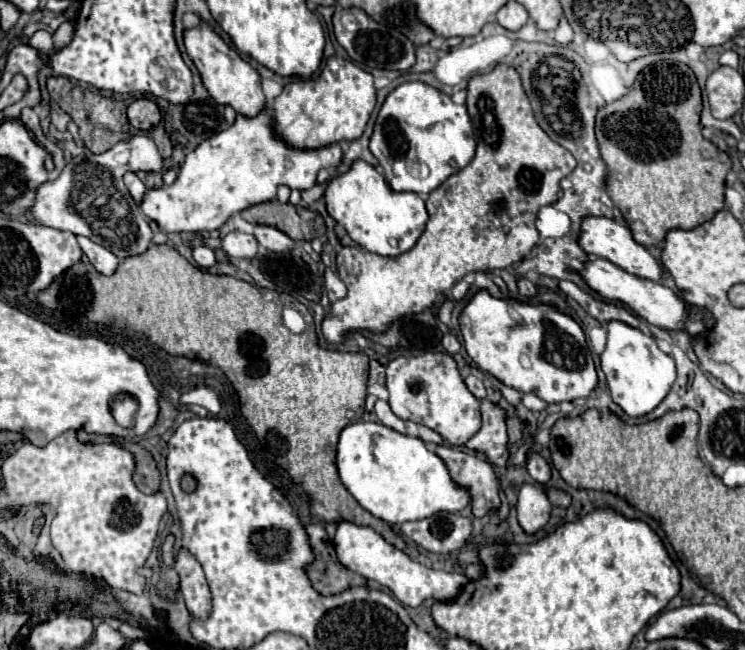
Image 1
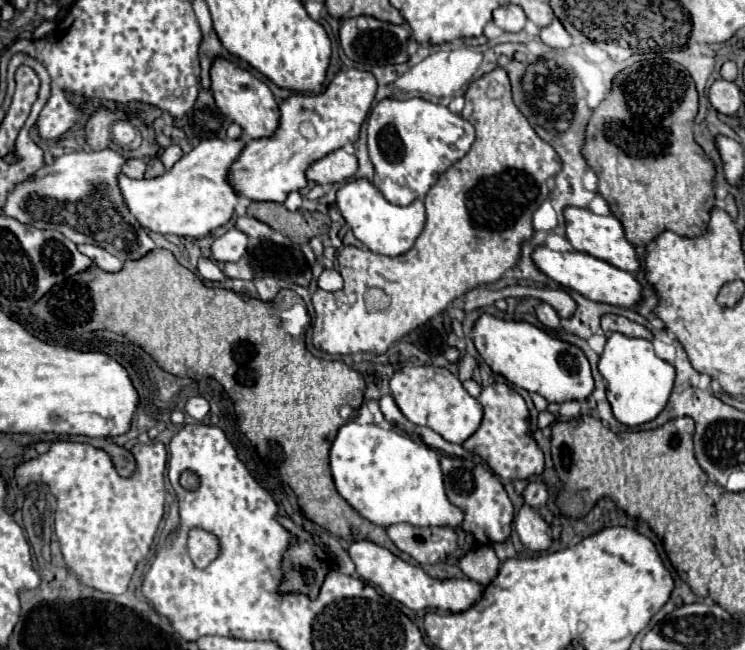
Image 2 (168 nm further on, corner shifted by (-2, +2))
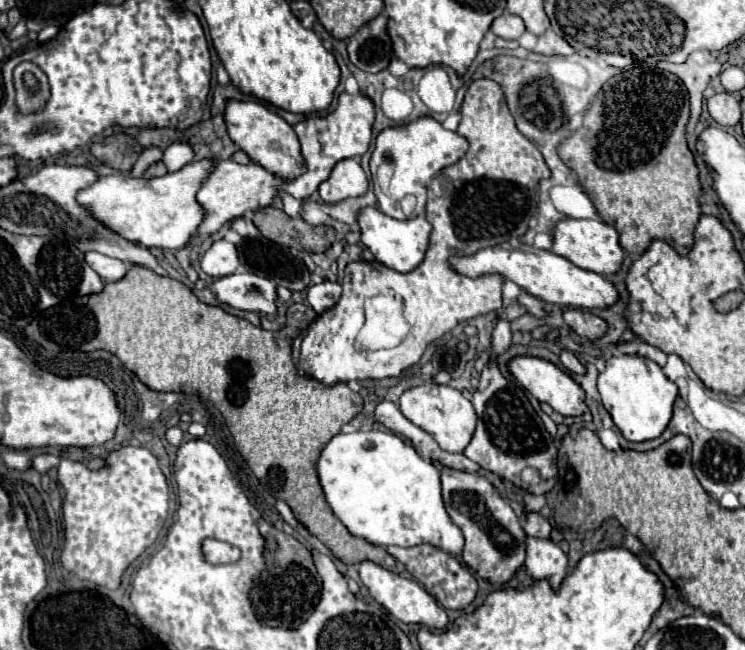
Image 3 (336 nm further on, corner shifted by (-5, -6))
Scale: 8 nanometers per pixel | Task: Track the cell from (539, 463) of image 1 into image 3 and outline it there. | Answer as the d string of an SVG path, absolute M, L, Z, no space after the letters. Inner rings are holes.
M529 511L525 515L525 533L535 535L535 537L549 537L551 533L551 523L539 513L539 511Z

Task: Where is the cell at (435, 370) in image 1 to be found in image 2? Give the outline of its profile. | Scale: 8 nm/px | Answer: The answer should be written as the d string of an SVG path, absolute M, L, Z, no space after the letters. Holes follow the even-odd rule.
M402 367L390 379L392 397L398 403L400 411L406 415L408 421L416 425L430 427L438 435L442 435L450 443L464 443L480 425L482 407L478 399L470 397L460 379L452 375L448 369L440 367Z

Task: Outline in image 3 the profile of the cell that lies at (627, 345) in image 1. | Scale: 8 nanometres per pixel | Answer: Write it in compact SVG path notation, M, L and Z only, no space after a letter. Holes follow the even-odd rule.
M613 355L605 363L605 371L597 379L597 389L603 399L603 407L611 413L613 423L629 441L647 441L659 437L669 419L673 401L677 397L677 385L663 373L663 369L641 355Z

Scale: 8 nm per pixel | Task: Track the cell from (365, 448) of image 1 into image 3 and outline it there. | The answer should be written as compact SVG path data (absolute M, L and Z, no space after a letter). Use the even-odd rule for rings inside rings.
M373 429L373 431L355 431L355 433L339 433L335 435L323 449L317 461L317 473L321 487L325 491L327 503L331 505L337 519L357 537L367 539L369 543L389 547L413 547L421 543L431 543L451 555L463 551L463 533L451 521L445 511L441 497L441 475L439 469L417 455L417 451L399 439L389 430Z

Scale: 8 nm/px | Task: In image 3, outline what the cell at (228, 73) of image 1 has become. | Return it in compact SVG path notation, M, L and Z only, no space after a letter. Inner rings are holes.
M227 99L225 103L225 125L227 133L233 139L233 143L249 155L251 161L263 165L267 171L283 177L283 179L295 179L305 171L305 163L299 149L299 139L293 131L293 127L275 111L271 111L267 105L259 101L239 101L239 99Z

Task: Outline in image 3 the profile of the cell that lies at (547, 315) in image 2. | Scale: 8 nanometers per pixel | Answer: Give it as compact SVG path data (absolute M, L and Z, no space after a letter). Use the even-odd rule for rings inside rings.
M563 349L561 351L561 363L571 373L585 373L585 367L579 363L579 359L569 349Z

